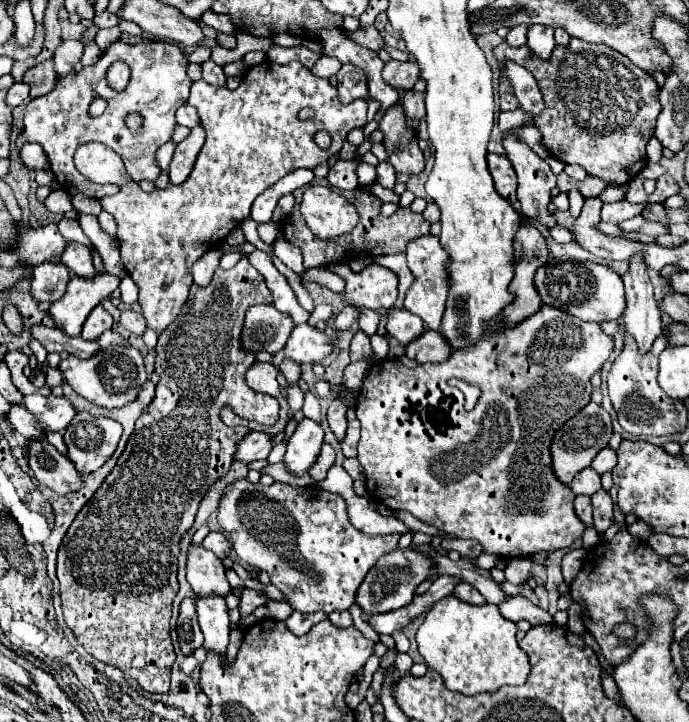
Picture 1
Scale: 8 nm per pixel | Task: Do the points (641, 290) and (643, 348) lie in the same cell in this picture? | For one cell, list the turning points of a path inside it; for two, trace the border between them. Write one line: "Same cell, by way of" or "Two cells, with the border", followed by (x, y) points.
Same cell, by way of (640, 319)

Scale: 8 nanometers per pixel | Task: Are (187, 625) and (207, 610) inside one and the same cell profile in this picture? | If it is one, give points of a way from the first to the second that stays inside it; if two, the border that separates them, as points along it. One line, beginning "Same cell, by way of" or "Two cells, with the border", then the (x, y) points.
Two cells, with the border (195, 598), (198, 613), (198, 622), (203, 634), (203, 646)

